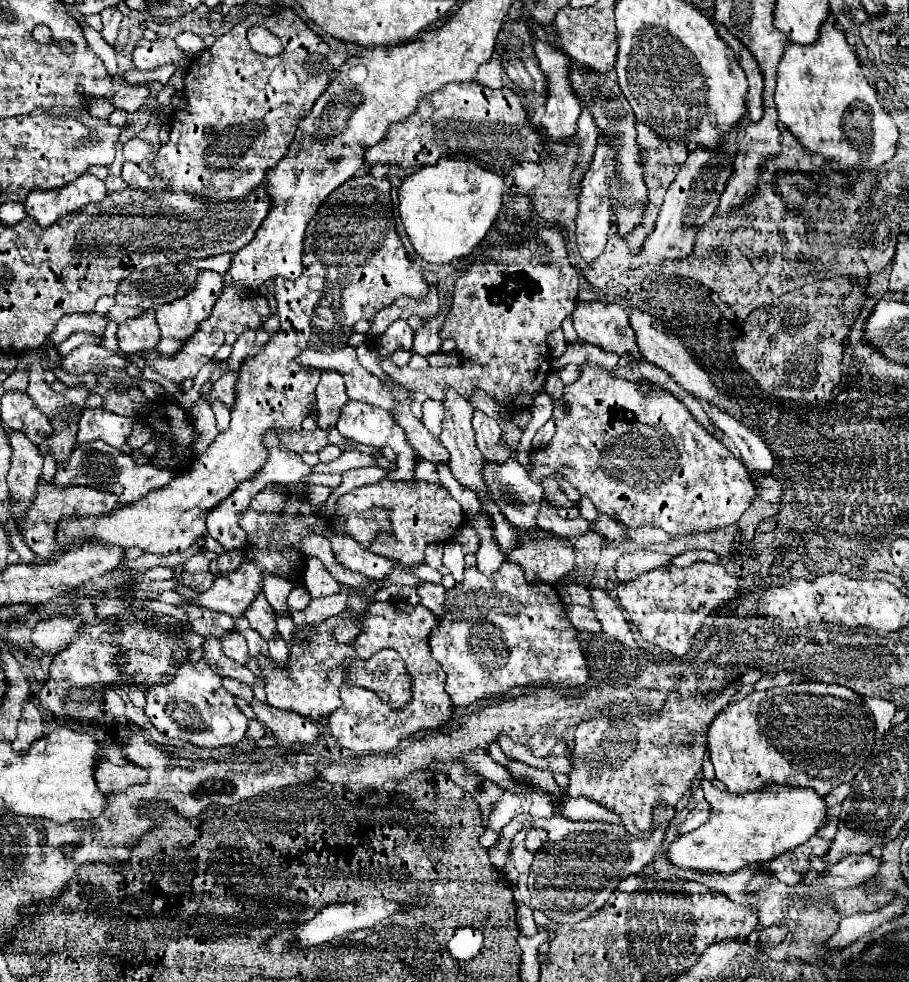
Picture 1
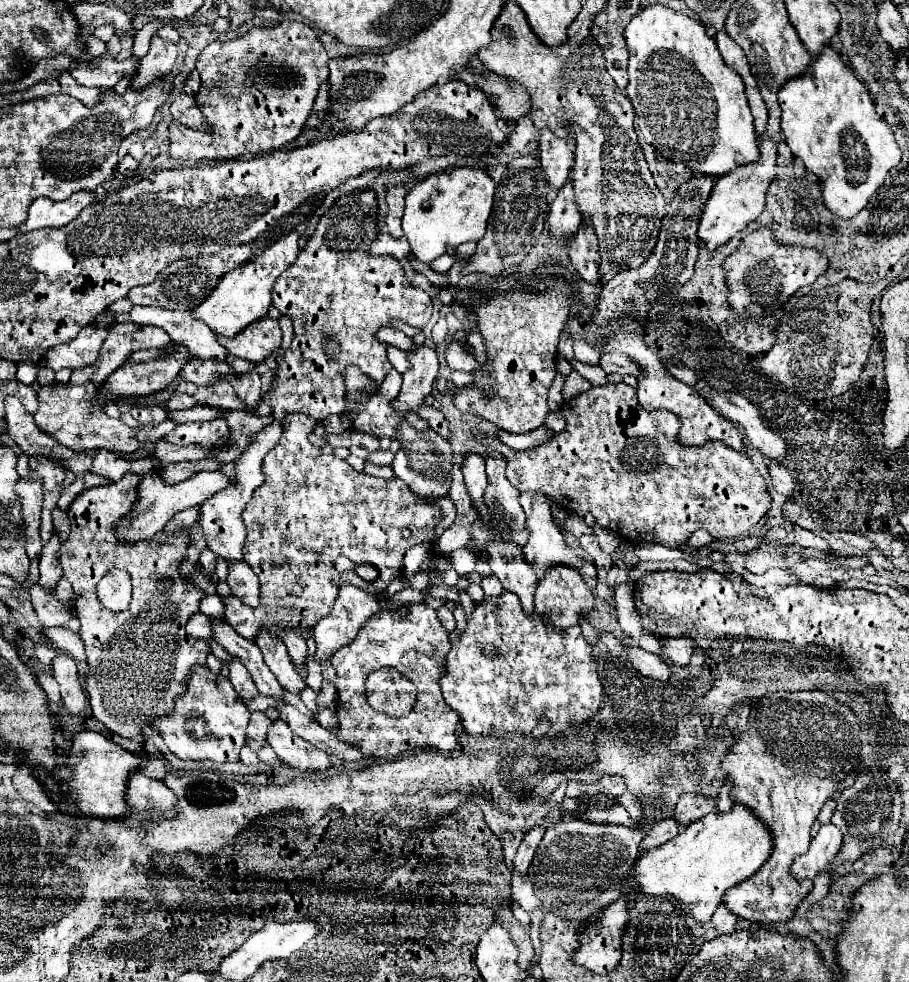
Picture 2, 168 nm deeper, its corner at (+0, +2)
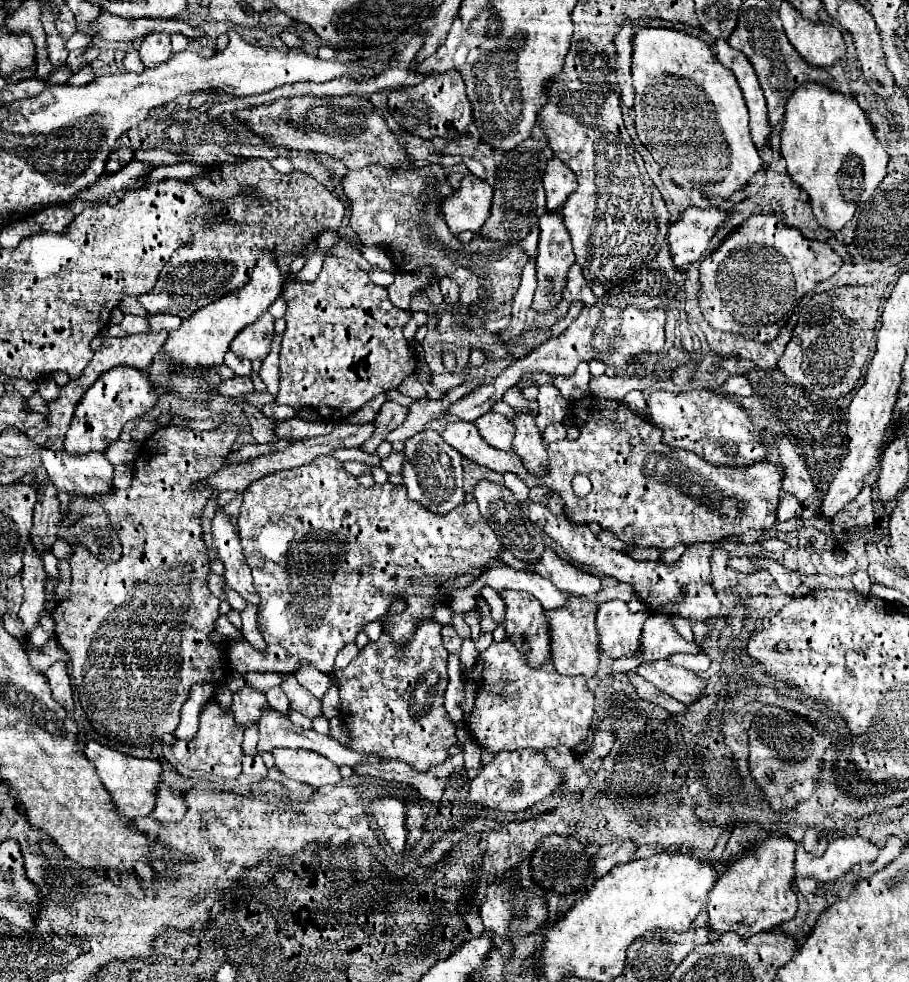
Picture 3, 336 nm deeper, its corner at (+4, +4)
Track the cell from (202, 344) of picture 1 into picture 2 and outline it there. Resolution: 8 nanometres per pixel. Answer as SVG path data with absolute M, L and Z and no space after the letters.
M193 358L189 360L181 374L179 374L183 380L187 382L193 382L197 386L213 386L217 384L219 380L223 380L225 376L237 376L237 372L223 364L223 362L217 362L217 360L199 360L199 358Z

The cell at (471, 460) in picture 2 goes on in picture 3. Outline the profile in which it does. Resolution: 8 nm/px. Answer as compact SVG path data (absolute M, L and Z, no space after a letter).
M503 590L499 592L503 602L505 602L505 628L509 638L513 640L513 644L521 644L521 640L525 638L529 642L529 664L537 666L543 664L549 658L549 626L545 624L543 618L543 606L539 604L539 600L529 594L529 592L517 592L517 590Z

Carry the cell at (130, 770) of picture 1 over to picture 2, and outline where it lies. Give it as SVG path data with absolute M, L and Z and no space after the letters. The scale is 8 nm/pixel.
M135 772L127 784L127 802L137 812L163 812L177 804L177 796L159 780L151 780Z

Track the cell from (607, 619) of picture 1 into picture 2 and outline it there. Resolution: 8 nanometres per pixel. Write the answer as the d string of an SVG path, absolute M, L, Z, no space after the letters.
M627 646L625 648L629 652L629 662L631 666L645 678L657 680L657 682L669 682L671 680L671 668L657 656L651 652L645 652L637 646Z

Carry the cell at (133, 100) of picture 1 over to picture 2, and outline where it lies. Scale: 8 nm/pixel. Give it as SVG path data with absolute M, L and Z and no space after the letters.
M153 36L151 38L151 50L149 54L141 60L141 68L139 68L139 74L133 78L133 86L139 86L143 88L145 84L157 80L157 78L163 78L165 74L169 74L173 70L173 64L175 64L175 58L177 58L177 48L173 42L169 40L163 40L159 36Z

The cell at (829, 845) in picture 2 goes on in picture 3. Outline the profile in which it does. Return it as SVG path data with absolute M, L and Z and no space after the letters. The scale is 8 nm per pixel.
M861 836L835 838L833 842L829 842L825 854L819 858L809 854L801 844L797 848L795 874L799 878L813 876L819 882L831 882L843 876L853 864L875 862L875 860L877 860L877 848L869 840Z

